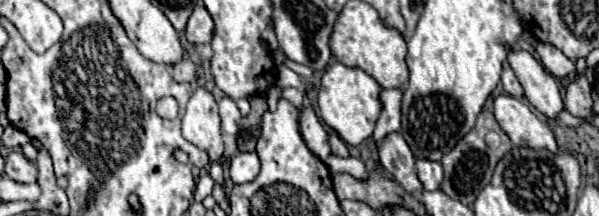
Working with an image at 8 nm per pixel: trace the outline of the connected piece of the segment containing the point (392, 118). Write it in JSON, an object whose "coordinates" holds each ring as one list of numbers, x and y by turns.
{"coordinates":[[381,90,381,102,383,102,383,112,377,120,375,126,375,144,381,146,381,140,389,132,399,132,401,130,401,90]]}

